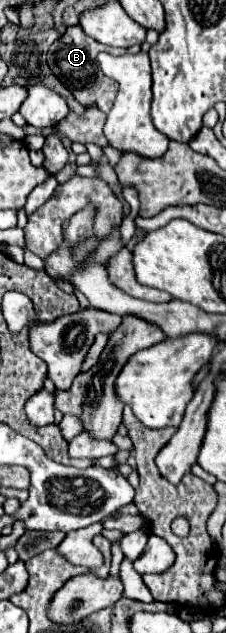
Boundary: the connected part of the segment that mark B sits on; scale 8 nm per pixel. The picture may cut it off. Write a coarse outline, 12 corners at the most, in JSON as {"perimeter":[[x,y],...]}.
{"perimeter":[[79,25],[47,51],[53,75],[83,107],[109,113],[119,91],[97,55],[139,53],[105,47]]}

